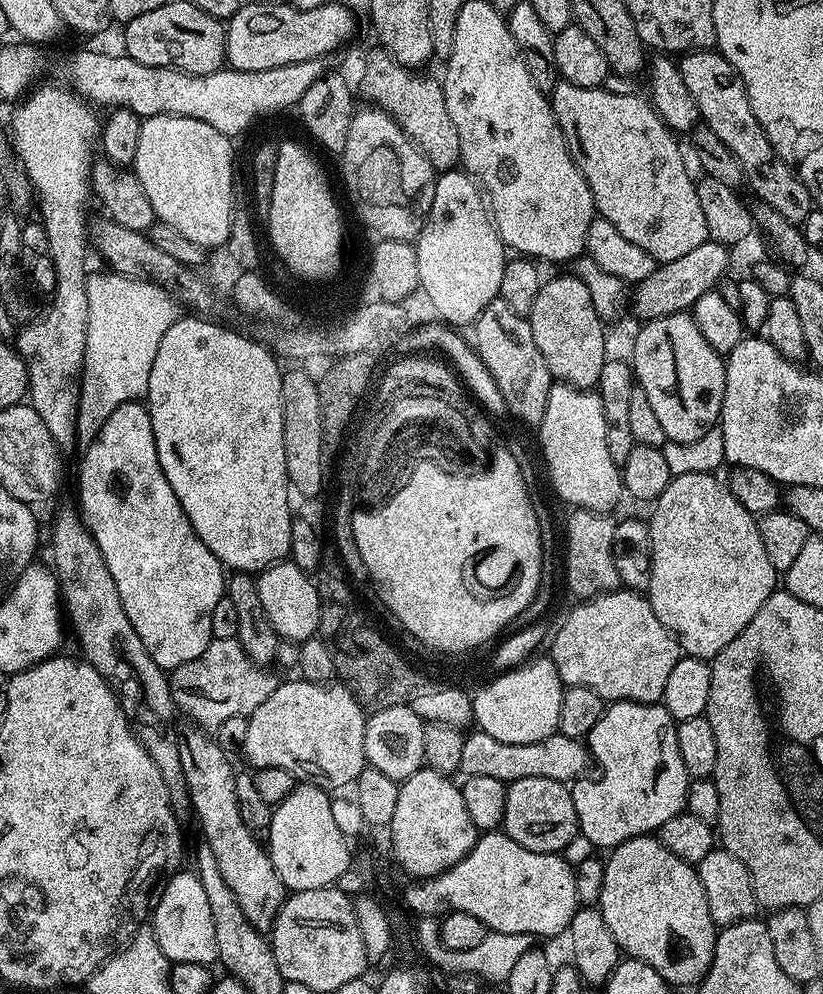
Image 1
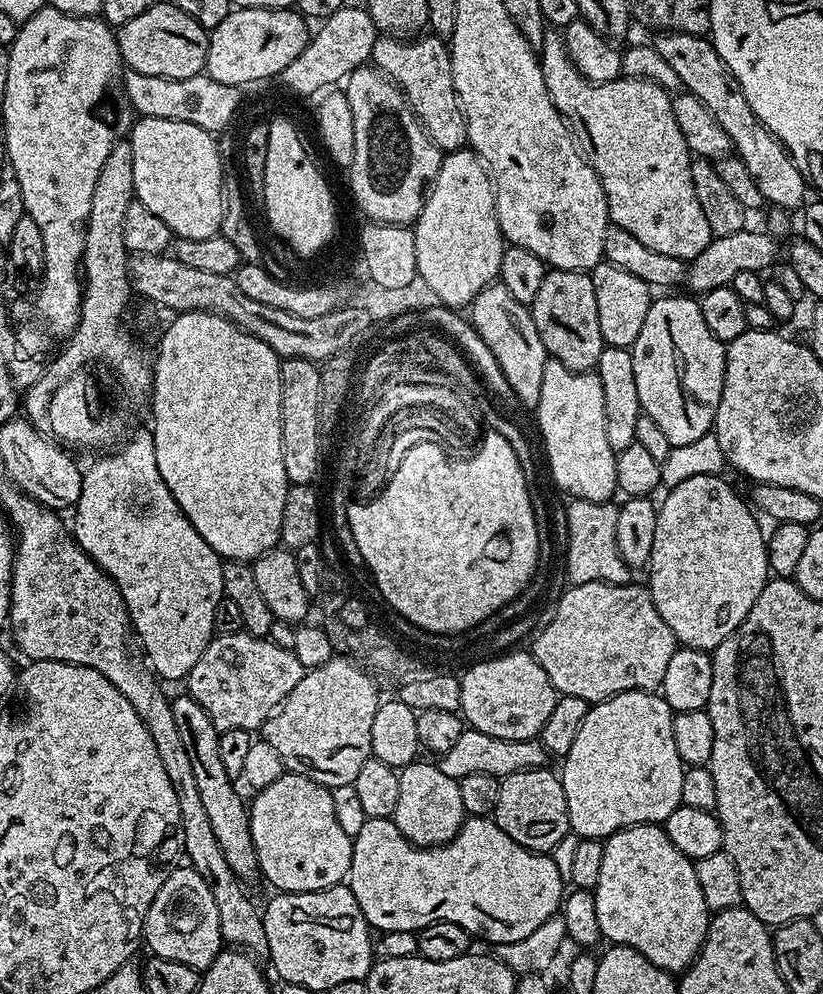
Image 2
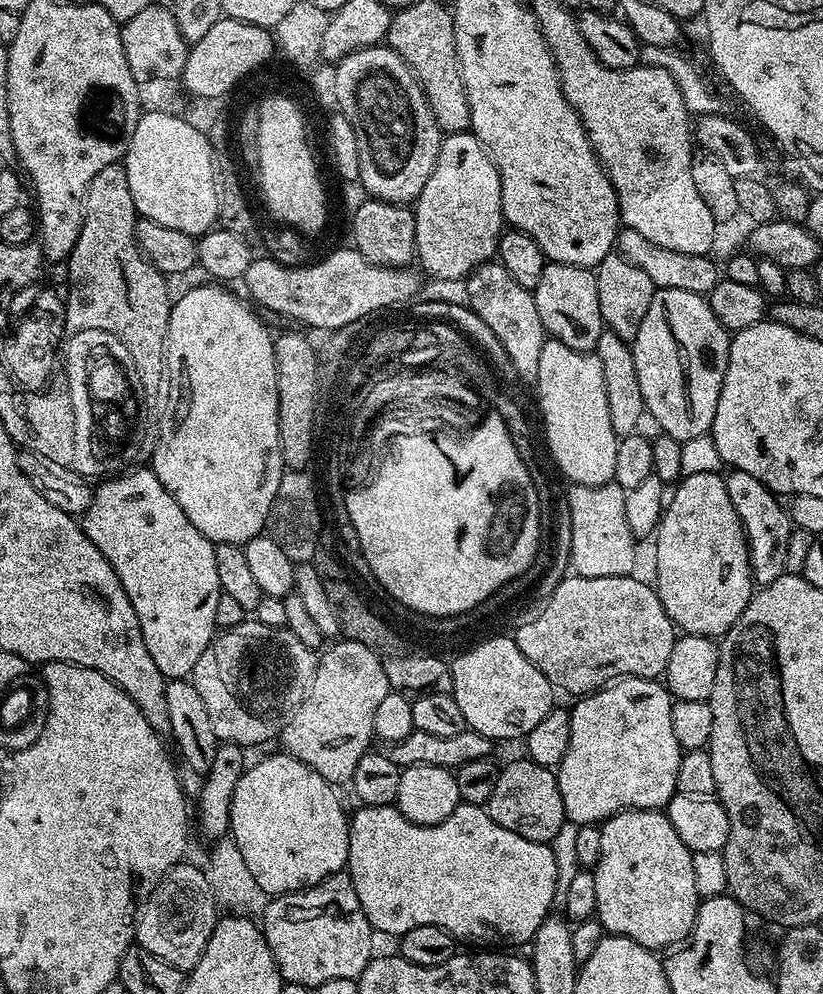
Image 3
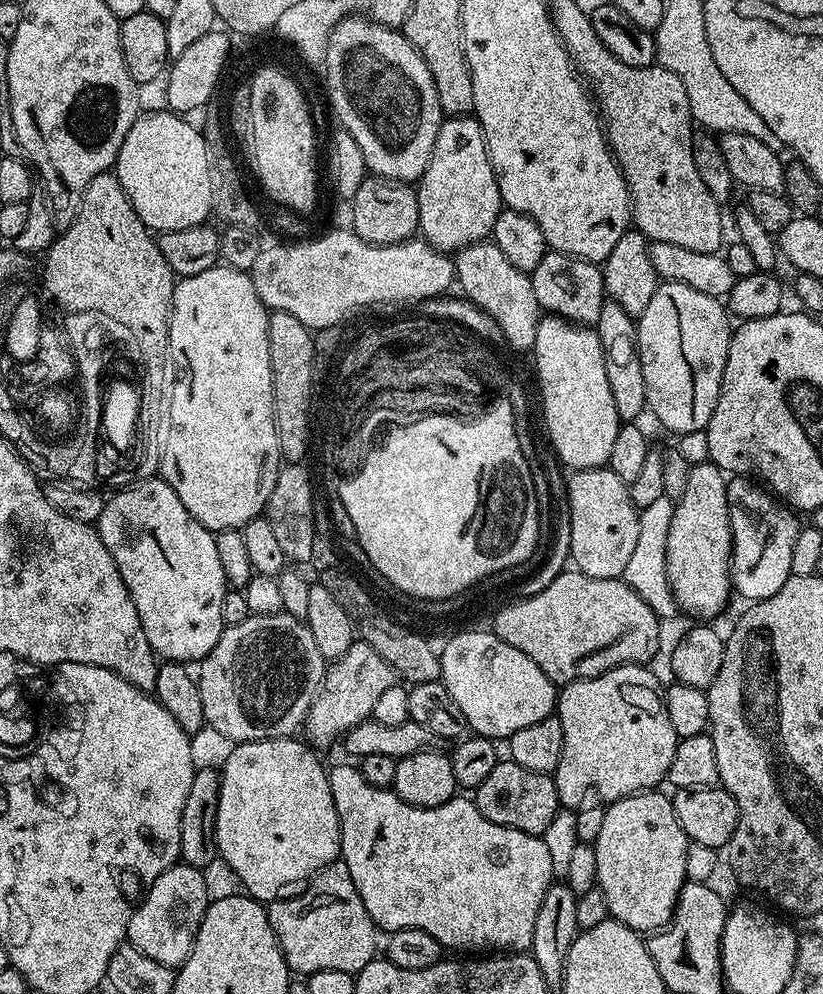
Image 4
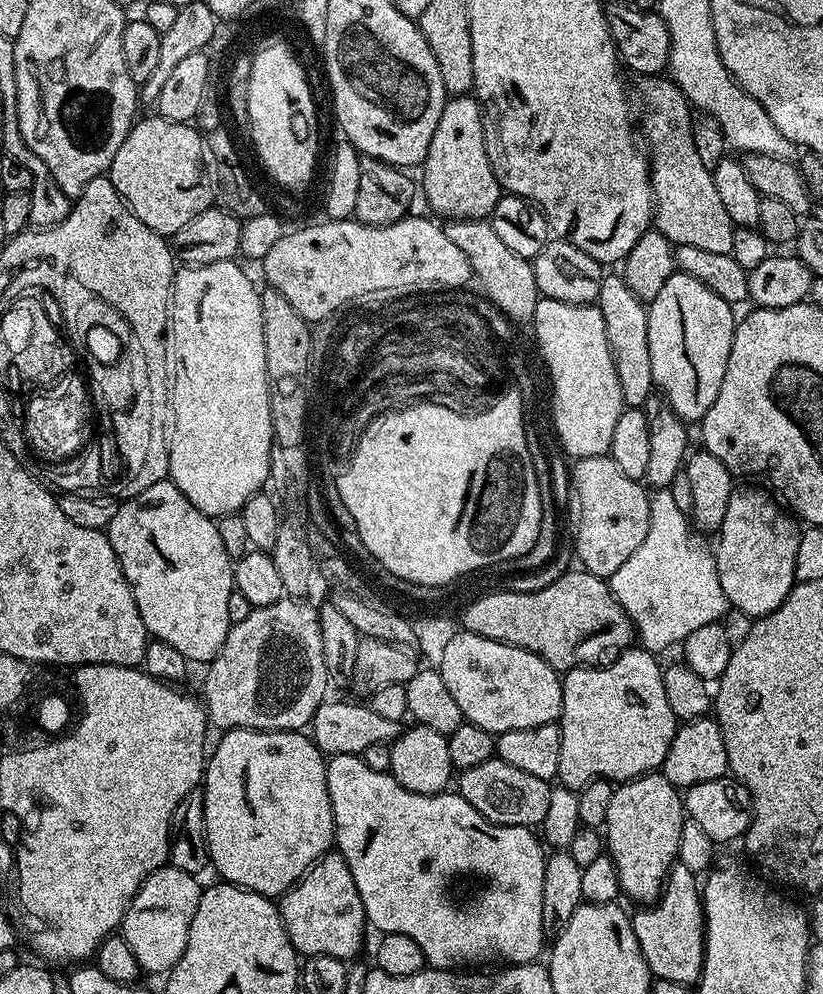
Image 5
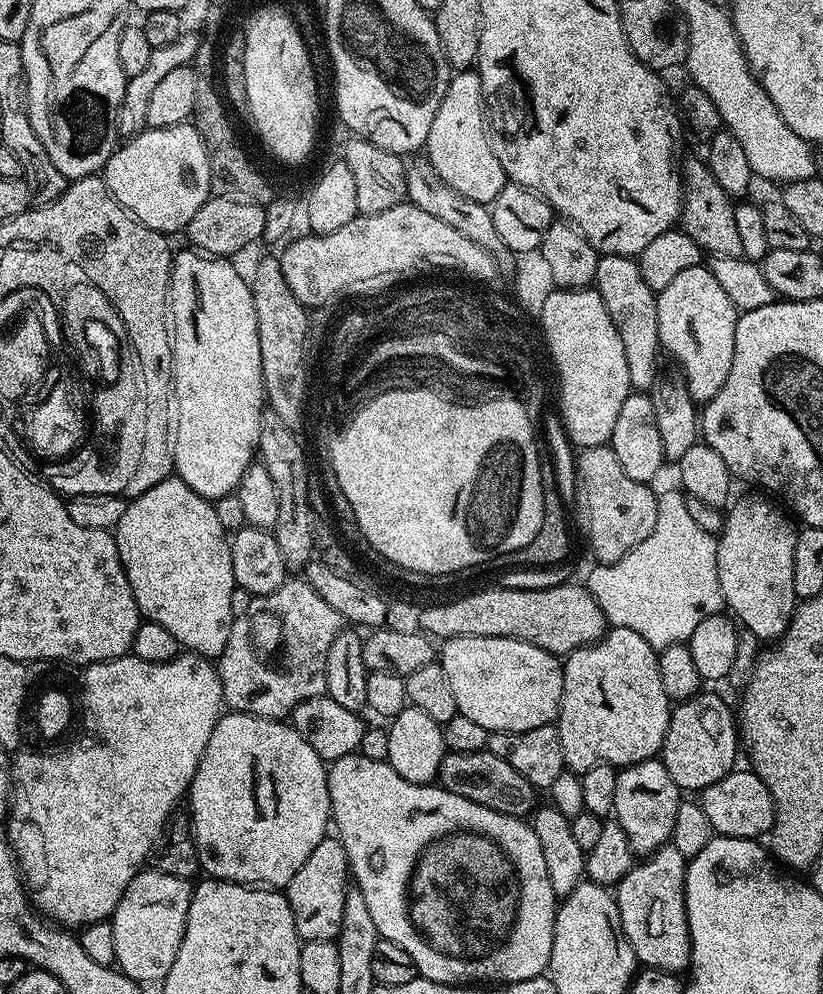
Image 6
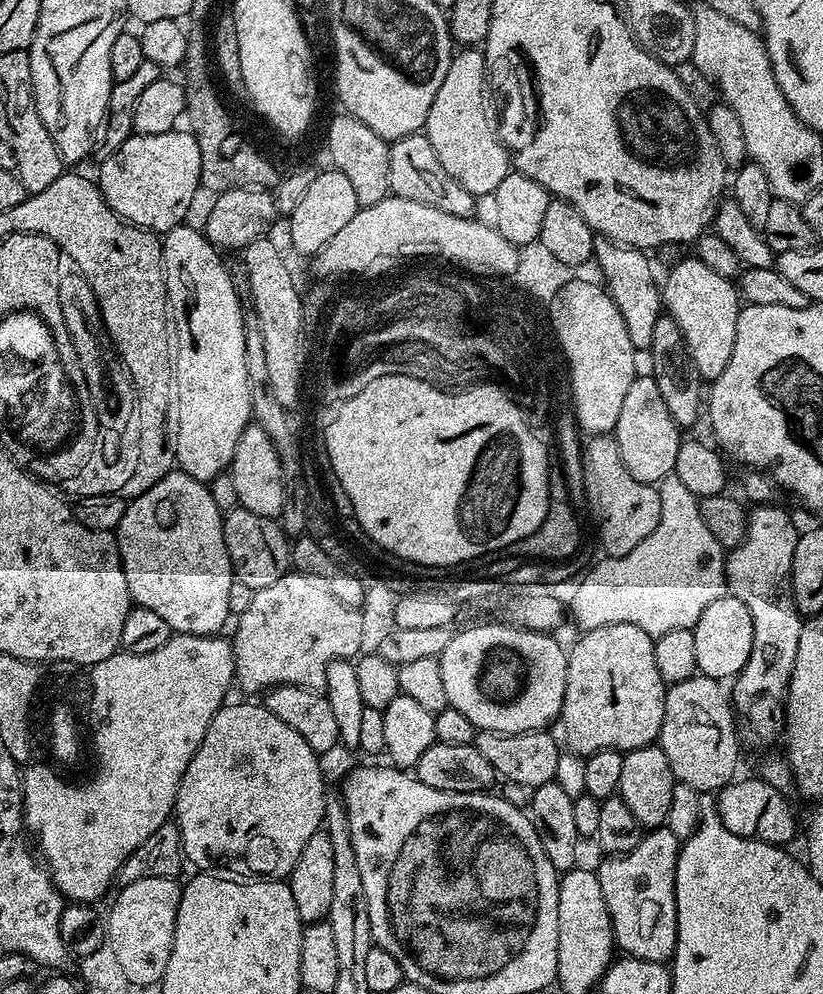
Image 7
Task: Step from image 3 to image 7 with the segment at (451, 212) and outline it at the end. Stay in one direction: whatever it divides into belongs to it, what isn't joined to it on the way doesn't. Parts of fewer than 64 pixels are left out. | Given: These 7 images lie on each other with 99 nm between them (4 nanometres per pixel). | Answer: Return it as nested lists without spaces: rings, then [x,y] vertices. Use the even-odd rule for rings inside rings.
[[[461,47],[452,57],[447,80],[442,82],[438,94],[434,94],[434,106],[430,106],[430,114],[422,129],[450,178],[462,182],[466,190],[474,194],[495,193],[496,184],[502,182],[506,174],[504,145],[498,142],[497,129],[488,128],[488,108],[480,104],[480,88],[482,92],[485,76],[481,49]]]

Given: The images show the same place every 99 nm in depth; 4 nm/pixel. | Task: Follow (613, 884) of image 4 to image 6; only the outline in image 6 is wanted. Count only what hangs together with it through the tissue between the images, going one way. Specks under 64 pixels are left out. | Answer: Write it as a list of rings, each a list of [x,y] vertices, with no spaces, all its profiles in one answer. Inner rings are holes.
[[[653,758],[637,764],[629,764],[618,771],[614,789],[612,816],[626,830],[630,846],[637,857],[644,858],[669,843],[674,830],[674,817],[682,799],[682,790],[670,778],[663,760]]]

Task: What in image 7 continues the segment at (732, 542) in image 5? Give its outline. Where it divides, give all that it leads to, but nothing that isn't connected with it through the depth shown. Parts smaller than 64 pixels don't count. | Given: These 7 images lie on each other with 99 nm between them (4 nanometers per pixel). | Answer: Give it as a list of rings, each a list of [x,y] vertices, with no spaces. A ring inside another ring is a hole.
[[[758,504],[748,512],[746,534],[740,545],[727,553],[725,562],[727,591],[744,603],[754,622],[754,646],[746,666],[731,681],[730,703],[735,715],[749,724],[750,732],[765,742],[772,742],[781,731],[784,701],[804,625],[792,593],[794,546],[798,546],[801,529],[796,528],[786,509],[774,505]]]

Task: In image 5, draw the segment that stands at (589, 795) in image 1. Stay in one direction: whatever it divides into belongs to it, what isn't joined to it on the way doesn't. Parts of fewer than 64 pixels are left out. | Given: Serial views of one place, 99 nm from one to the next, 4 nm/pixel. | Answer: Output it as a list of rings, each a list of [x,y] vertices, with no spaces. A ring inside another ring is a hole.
[[[629,646],[615,657],[613,664],[608,664],[605,668],[601,666],[585,666],[583,668],[571,668],[562,676],[562,710],[560,711],[559,726],[562,734],[562,754],[558,757],[558,780],[565,788],[579,790],[592,780],[611,780],[613,782],[623,782],[633,780],[639,776],[644,776],[647,772],[655,772],[661,767],[670,750],[670,742],[674,738],[678,721],[674,710],[670,710],[670,702],[666,702],[666,690],[662,690],[662,664],[656,661],[657,657],[651,651],[640,646]]]

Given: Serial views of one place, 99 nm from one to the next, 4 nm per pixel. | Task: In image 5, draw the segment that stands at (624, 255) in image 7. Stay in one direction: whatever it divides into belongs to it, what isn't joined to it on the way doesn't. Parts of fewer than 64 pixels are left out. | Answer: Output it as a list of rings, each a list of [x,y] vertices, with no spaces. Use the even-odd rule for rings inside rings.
[[[605,275],[600,287],[598,307],[602,322],[606,322],[606,342],[614,358],[614,370],[618,374],[618,386],[622,386],[622,398],[629,408],[643,408],[654,394],[650,370],[650,338],[648,337],[648,309],[626,286],[623,275]]]

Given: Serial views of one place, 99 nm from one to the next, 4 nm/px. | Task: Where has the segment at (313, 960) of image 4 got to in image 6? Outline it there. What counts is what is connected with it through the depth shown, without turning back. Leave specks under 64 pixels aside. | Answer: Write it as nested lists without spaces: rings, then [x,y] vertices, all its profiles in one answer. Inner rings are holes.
[[[335,835],[325,836],[318,846],[302,862],[302,870],[290,878],[286,895],[290,902],[290,910],[294,914],[294,926],[298,930],[301,941],[335,940],[342,926],[342,910],[346,904],[346,888],[350,884],[350,869],[346,850]]]

